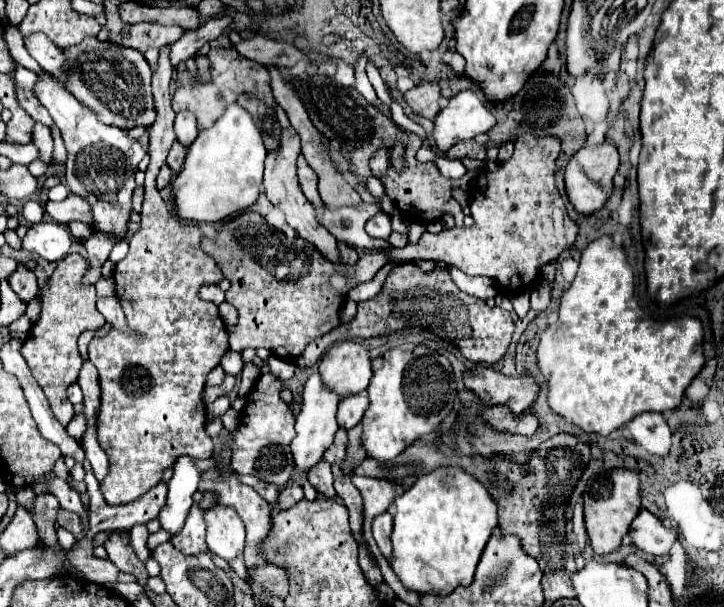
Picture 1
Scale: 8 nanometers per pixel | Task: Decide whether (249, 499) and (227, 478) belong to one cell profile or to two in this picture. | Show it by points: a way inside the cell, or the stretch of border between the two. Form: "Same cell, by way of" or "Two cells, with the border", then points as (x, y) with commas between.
Same cell, by way of (240, 500), (235, 489)

